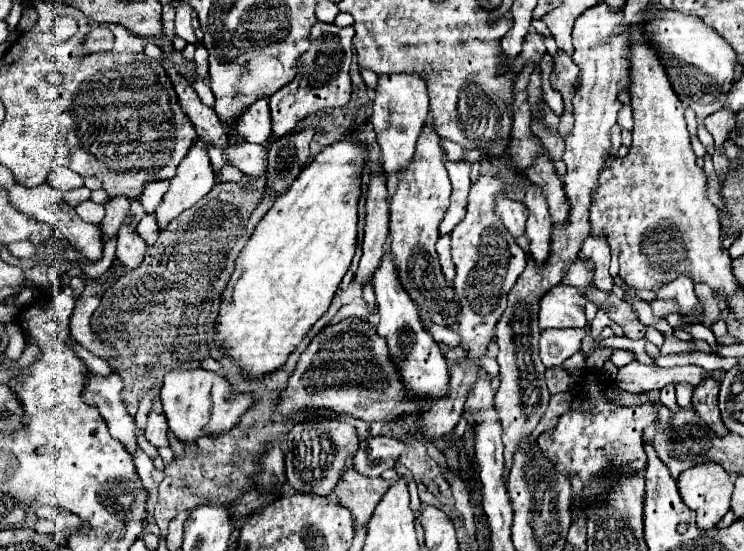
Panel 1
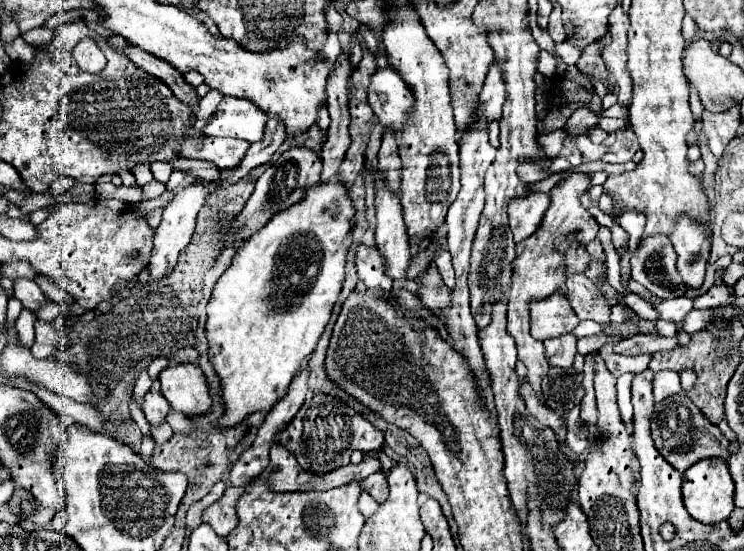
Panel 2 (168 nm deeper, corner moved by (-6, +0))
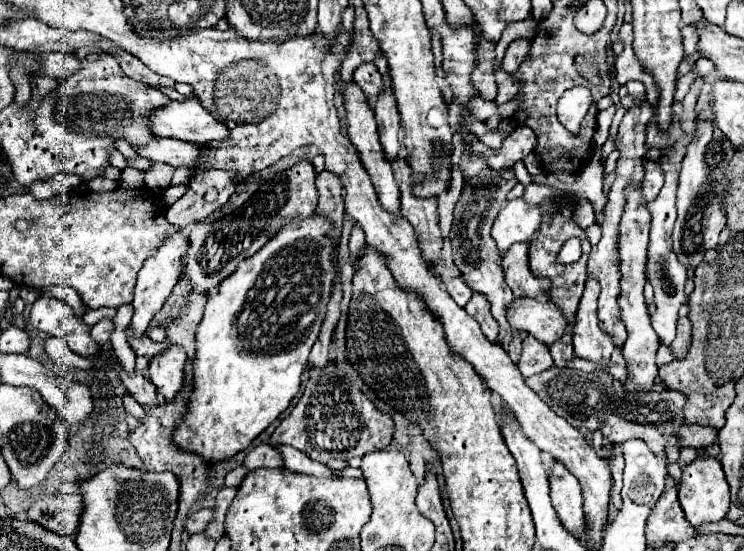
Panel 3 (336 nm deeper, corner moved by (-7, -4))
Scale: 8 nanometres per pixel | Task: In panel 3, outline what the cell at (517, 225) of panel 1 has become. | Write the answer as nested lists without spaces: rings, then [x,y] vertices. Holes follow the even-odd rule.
[[[523,199],[507,201],[507,205],[499,211],[491,237],[497,243],[499,251],[509,249],[513,243],[527,243],[537,233],[541,221],[541,213],[535,205],[527,205]]]

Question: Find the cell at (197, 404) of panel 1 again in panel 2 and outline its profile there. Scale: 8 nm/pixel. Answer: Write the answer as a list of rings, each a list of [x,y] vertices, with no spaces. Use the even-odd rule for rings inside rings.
[[[180,363],[160,373],[160,393],[168,399],[174,411],[186,417],[200,417],[212,409],[212,395],[206,375],[198,365]]]

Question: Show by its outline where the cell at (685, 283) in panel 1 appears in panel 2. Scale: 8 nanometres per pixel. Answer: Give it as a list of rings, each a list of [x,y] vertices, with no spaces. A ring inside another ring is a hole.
[[[680,219],[670,241],[678,253],[678,273],[682,281],[692,287],[702,287],[708,253],[710,253],[710,227],[702,227],[690,219]]]

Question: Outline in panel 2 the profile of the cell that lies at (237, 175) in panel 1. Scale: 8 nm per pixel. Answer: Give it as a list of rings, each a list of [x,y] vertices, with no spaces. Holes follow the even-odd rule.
[[[177,157],[172,160],[171,165],[174,169],[180,169],[184,172],[191,173],[196,178],[207,181],[215,181],[220,177],[221,170],[208,161]]]

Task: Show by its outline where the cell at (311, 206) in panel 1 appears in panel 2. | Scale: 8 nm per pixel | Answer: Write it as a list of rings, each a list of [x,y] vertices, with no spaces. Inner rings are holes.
[[[336,175],[334,181],[318,183],[306,189],[302,201],[290,209],[276,213],[266,229],[254,233],[244,247],[238,249],[232,265],[214,285],[206,313],[206,337],[210,345],[210,361],[222,379],[222,395],[226,415],[218,421],[230,427],[242,423],[250,413],[268,411],[282,399],[302,361],[314,351],[322,335],[332,307],[344,283],[346,255],[352,245],[356,207],[348,195],[348,187]]]

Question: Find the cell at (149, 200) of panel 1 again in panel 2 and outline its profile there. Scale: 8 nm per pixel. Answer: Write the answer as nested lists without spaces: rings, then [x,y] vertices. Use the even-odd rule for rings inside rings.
[[[138,165],[138,167],[134,167],[132,173],[134,173],[138,185],[146,185],[146,183],[150,183],[150,181],[154,179],[154,177],[152,177],[152,171],[150,171],[146,165]]]

